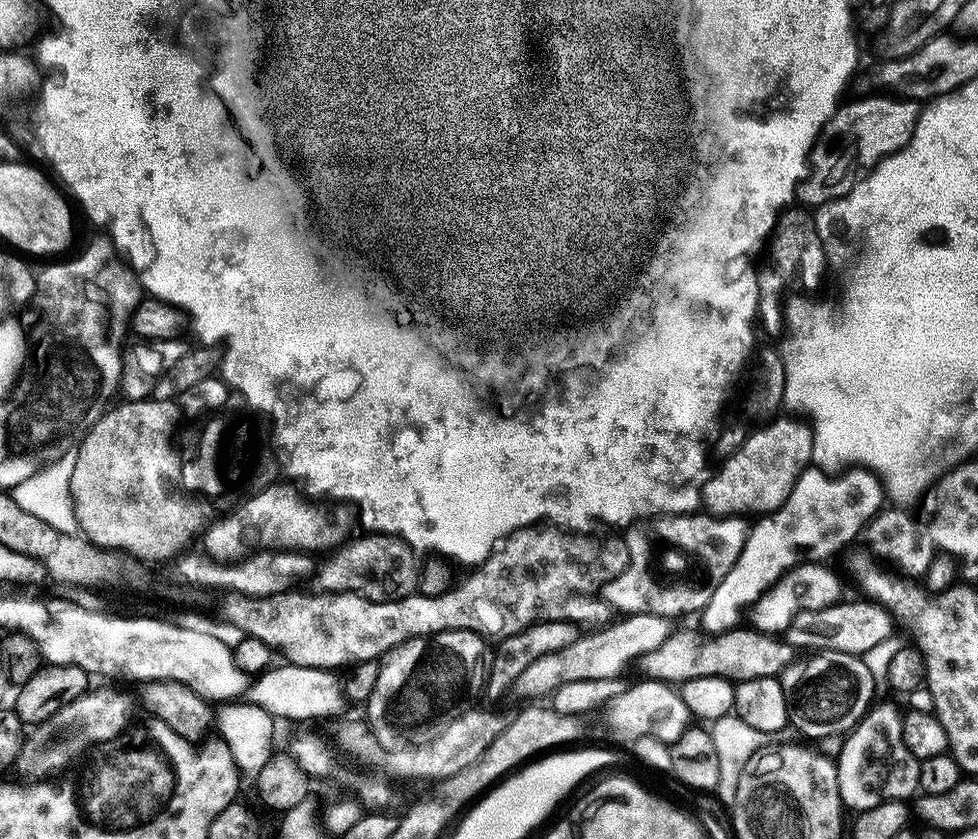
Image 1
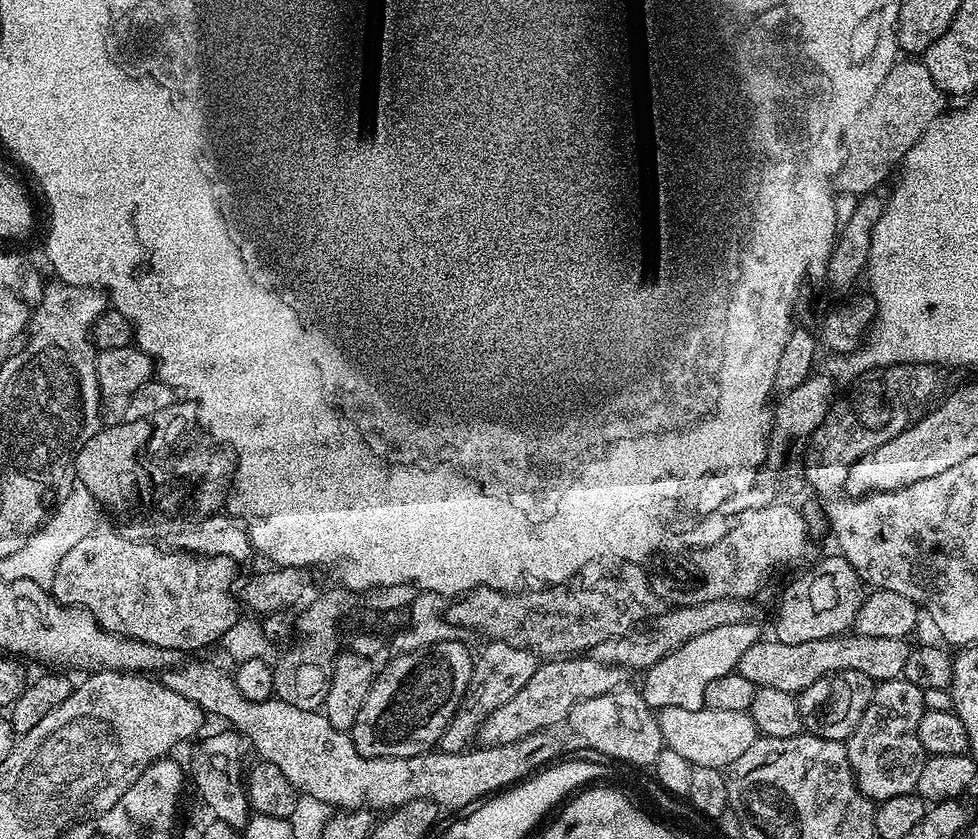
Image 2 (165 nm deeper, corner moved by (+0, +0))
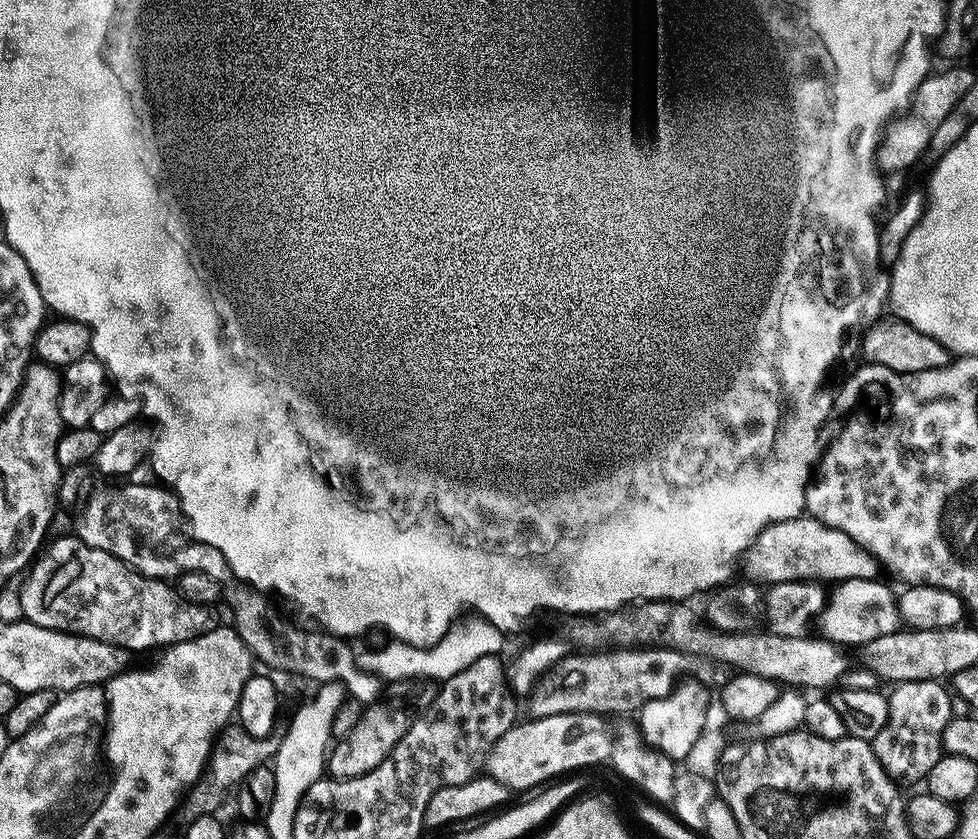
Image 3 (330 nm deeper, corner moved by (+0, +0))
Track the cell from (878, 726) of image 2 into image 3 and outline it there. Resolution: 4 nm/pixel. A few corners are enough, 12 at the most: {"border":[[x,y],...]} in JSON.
{"border":[[938,680],[887,693],[870,742],[890,779],[923,781],[942,755],[952,696]]}

